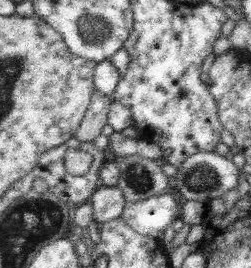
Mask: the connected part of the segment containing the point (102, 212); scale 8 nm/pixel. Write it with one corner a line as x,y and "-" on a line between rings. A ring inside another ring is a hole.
99,185
95,189
89,202
93,207
94,220
98,224
119,218
124,211
125,204
127,204
119,187
105,185

